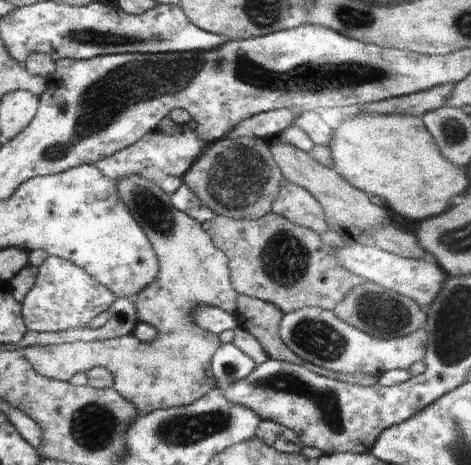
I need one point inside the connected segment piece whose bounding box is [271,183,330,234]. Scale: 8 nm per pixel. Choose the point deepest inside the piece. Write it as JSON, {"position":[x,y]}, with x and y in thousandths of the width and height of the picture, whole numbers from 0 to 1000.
{"position":[631,441]}

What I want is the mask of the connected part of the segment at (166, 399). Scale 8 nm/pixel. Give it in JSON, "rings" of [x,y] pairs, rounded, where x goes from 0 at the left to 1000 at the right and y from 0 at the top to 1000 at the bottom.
{"rings":[[[301,378],[251,383],[244,394],[251,422],[263,430],[280,469],[289,473],[297,490],[306,492],[331,551],[335,551],[335,572],[340,572],[335,594],[327,598],[327,606],[318,606],[314,615],[297,624],[285,641],[291,688],[327,701],[335,710],[335,723],[323,735],[297,735],[282,718],[253,723],[242,731],[153,733],[149,813],[161,800],[183,802],[183,796],[191,796],[200,787],[229,791],[229,800],[238,800],[242,809],[240,837],[285,873],[291,895],[310,895],[314,886],[331,882],[399,873],[412,860],[442,847],[459,830],[461,822],[448,796],[448,774],[454,757],[467,748],[469,735],[463,720],[437,714],[437,710],[420,705],[420,697],[412,697],[403,667],[412,671],[425,658],[459,658],[459,662],[497,675],[507,632],[493,615],[488,578],[476,542],[454,529],[442,499],[429,490],[425,480],[365,443],[359,417],[340,409],[331,394],[318,391]]]}

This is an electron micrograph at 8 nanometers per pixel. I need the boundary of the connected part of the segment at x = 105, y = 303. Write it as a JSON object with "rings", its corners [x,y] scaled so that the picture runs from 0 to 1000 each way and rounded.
{"rings":[[[104,551],[81,574],[74,609],[45,649],[45,673],[57,710],[115,718],[185,703],[191,688],[229,667],[242,645],[242,632],[208,611],[183,578],[123,551]]]}

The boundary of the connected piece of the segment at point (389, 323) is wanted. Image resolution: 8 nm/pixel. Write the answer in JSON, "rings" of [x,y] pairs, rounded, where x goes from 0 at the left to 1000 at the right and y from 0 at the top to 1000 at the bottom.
{"rings":[[[786,604],[769,606],[764,615],[747,619],[730,637],[730,645],[705,669],[726,692],[786,718],[790,727],[807,727],[807,731],[854,727],[887,705],[904,703],[907,697],[907,675],[900,662],[887,658],[879,645],[847,634],[834,624],[820,624],[803,611],[790,611]]]}

